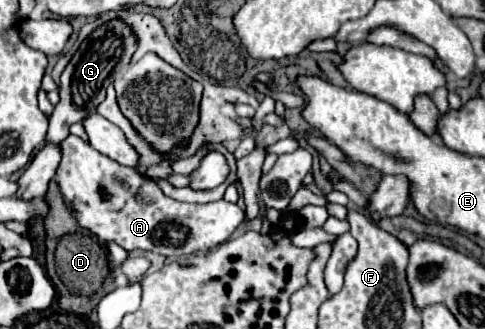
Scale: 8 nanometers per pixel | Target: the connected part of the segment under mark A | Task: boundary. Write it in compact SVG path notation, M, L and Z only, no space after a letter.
M70 134L62 142L62 152L56 184L60 186L60 192L68 208L74 212L78 224L96 234L102 242L116 242L128 252L150 250L162 256L206 252L226 242L244 220L244 212L238 208L238 204L226 200L188 204L168 198L154 180L96 152L78 136Z

